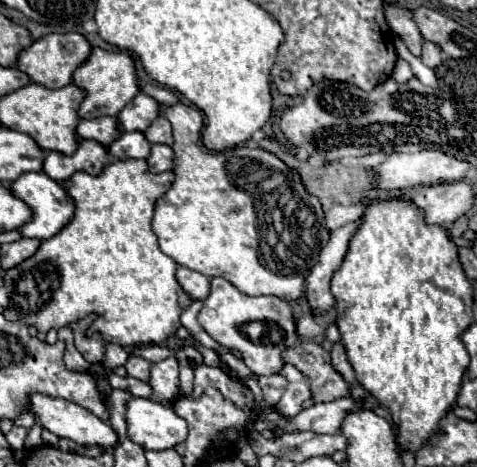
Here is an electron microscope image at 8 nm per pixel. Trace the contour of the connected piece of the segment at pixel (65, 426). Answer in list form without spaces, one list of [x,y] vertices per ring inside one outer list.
[[[34,393],[30,397],[30,413],[36,415],[40,419],[40,423],[52,431],[58,437],[66,437],[72,439],[74,443],[78,443],[80,447],[100,447],[104,451],[114,451],[114,447],[118,445],[118,435],[116,431],[106,425],[104,421],[100,421],[98,417],[94,417],[90,411],[86,411],[84,407],[64,401],[64,399],[54,399],[54,397],[46,397],[42,393]]]

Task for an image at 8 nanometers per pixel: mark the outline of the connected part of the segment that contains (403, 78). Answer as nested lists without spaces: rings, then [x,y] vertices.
[[[398,57],[396,67],[394,67],[394,73],[392,73],[392,79],[396,79],[398,83],[406,83],[406,81],[408,81],[408,79],[412,79],[412,77],[414,77],[414,73],[412,73],[412,69],[410,69],[408,61],[404,61],[404,59],[400,59],[400,57]]]

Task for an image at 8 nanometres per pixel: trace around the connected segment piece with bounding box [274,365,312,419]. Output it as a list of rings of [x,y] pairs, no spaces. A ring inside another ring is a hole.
[[[284,365],[282,375],[290,381],[290,385],[288,385],[286,393],[282,395],[282,399],[274,405],[274,409],[280,415],[292,419],[304,409],[304,403],[312,397],[312,393],[310,393],[306,377],[302,377],[302,373],[298,373],[298,369],[294,369],[292,365]]]

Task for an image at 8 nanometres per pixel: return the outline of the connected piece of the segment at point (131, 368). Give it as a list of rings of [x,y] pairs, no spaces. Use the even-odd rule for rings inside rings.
[[[130,357],[128,363],[126,363],[126,369],[128,369],[128,375],[132,377],[138,377],[142,381],[146,381],[150,377],[150,367],[152,367],[152,361],[144,359],[144,357]]]

